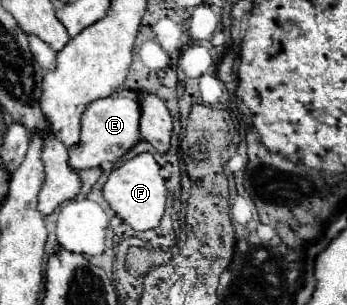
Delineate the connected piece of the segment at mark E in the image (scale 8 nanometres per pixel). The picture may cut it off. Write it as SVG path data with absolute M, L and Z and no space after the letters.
M132 91L114 93L104 99L96 99L88 103L84 115L82 115L82 131L80 141L68 149L68 165L74 171L80 169L92 169L100 167L104 161L116 161L122 157L136 141L138 137L138 119L140 119L140 107L136 101L136 95Z

